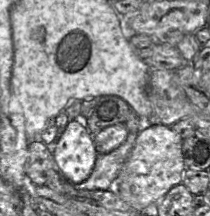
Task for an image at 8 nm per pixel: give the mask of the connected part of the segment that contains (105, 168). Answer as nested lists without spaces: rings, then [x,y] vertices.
[[[129,132],[126,140],[115,150],[108,154],[98,154],[94,169],[87,180],[74,184],[79,190],[103,190],[112,189],[123,164],[127,160],[138,132]]]

